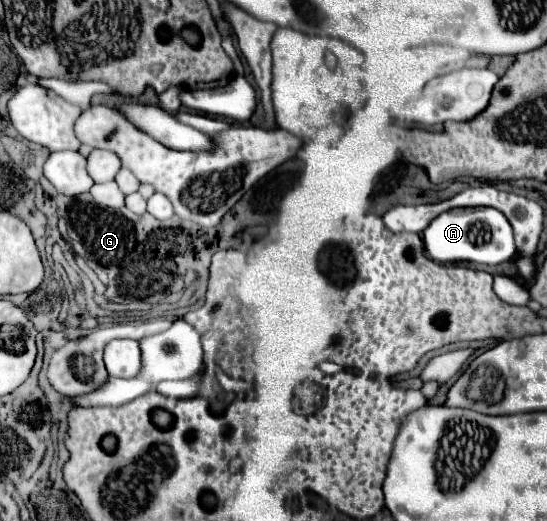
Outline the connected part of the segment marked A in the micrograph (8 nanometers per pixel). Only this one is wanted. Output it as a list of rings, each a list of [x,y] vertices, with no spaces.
[[[466,207],[450,209],[436,217],[428,229],[422,233],[426,253],[438,263],[456,263],[456,261],[474,261],[484,265],[498,265],[516,253],[514,235],[508,219],[490,207]]]

